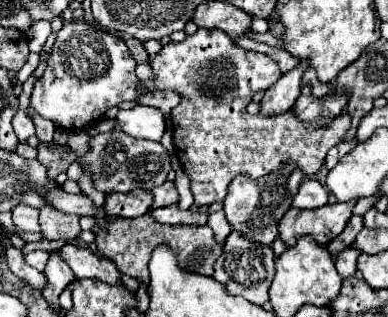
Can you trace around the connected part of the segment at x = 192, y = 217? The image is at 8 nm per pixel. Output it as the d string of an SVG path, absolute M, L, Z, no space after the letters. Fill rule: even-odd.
M177 203L151 209L151 215L157 223L167 223L167 225L205 225L207 223L207 213L181 211Z

